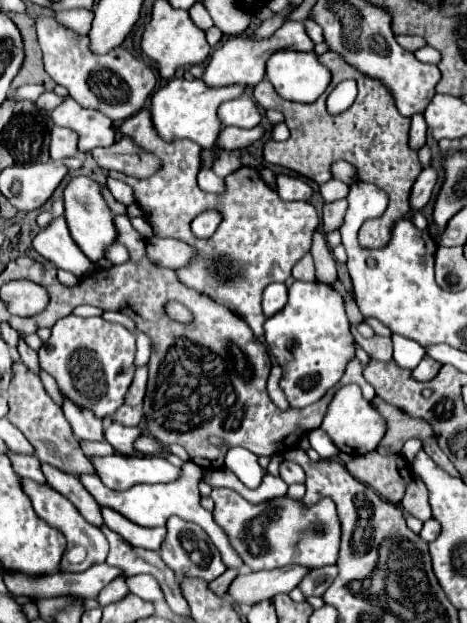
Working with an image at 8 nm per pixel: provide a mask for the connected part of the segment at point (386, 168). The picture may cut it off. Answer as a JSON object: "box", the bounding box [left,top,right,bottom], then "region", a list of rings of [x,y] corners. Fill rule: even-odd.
{"box":[255,51,423,249],"region":[[[329,51],[321,55],[321,61],[331,69],[331,85],[327,87],[327,93],[319,97],[313,103],[295,103],[295,101],[283,101],[275,87],[263,79],[259,85],[255,85],[255,101],[263,109],[277,109],[285,115],[285,123],[291,131],[291,137],[287,141],[267,141],[263,149],[265,161],[273,165],[281,165],[285,169],[291,169],[315,183],[327,183],[331,179],[331,163],[345,159],[353,163],[359,171],[359,179],[367,183],[379,185],[387,195],[389,195],[389,209],[379,217],[377,221],[365,223],[359,229],[359,243],[369,249],[379,249],[389,243],[391,229],[395,221],[403,219],[405,215],[411,213],[409,205],[409,195],[411,187],[417,181],[419,173],[423,171],[417,151],[409,147],[409,127],[411,119],[399,115],[395,107],[395,99],[391,91],[373,77],[365,77],[359,73],[355,67],[351,67],[347,61],[343,61],[341,55]],[[345,79],[355,79],[359,87],[359,95],[355,103],[339,113],[339,115],[329,115],[327,113],[327,95]]]}

